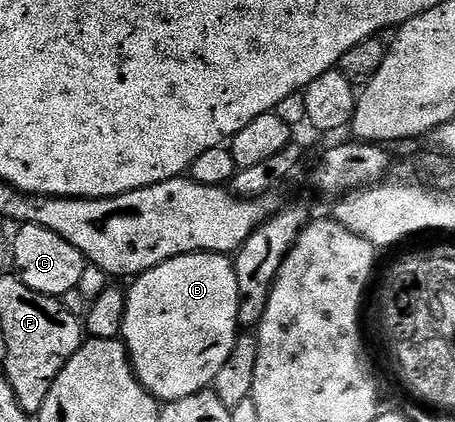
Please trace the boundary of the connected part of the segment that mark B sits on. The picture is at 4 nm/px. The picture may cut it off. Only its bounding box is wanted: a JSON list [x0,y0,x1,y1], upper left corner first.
[120,252,241,402]

